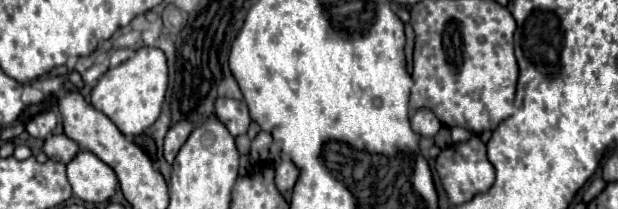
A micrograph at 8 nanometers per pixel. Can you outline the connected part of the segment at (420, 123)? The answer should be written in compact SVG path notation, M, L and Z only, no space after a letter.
M416 110L410 118L410 124L412 124L412 130L416 134L420 134L422 138L434 138L440 130L440 122L436 120L436 116L428 110Z

